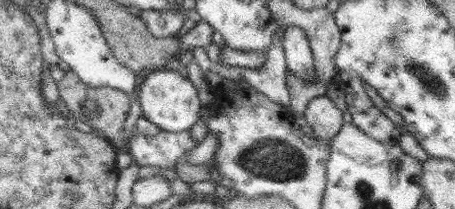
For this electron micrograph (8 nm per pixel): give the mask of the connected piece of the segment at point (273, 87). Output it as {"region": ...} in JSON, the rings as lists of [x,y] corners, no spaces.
{"region":[[[276,33],[274,42],[265,53],[266,62],[260,70],[214,63],[208,58],[207,49],[203,47],[193,49],[193,59],[204,73],[210,70],[229,80],[244,78],[251,88],[266,95],[273,103],[290,109],[290,93],[285,85],[287,67],[282,39],[283,36]]]}

